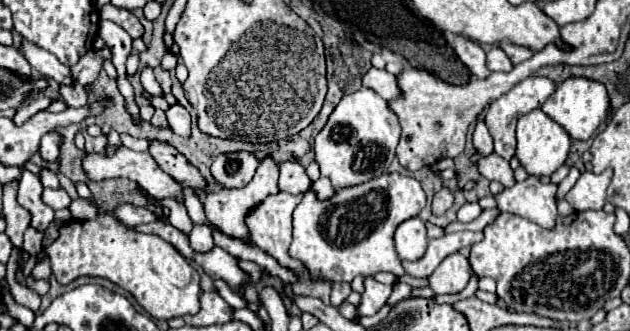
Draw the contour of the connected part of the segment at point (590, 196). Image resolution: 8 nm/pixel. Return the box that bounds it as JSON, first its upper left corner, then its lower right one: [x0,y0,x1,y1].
[565,170,611,210]

